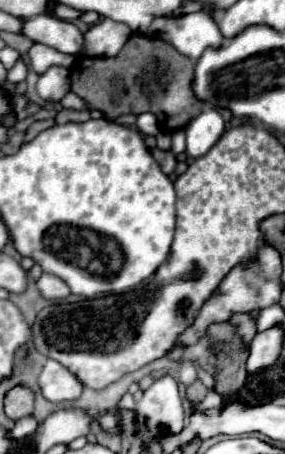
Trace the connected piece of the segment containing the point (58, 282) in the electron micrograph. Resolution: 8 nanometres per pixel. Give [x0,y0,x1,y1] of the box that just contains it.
[36,273,70,299]

